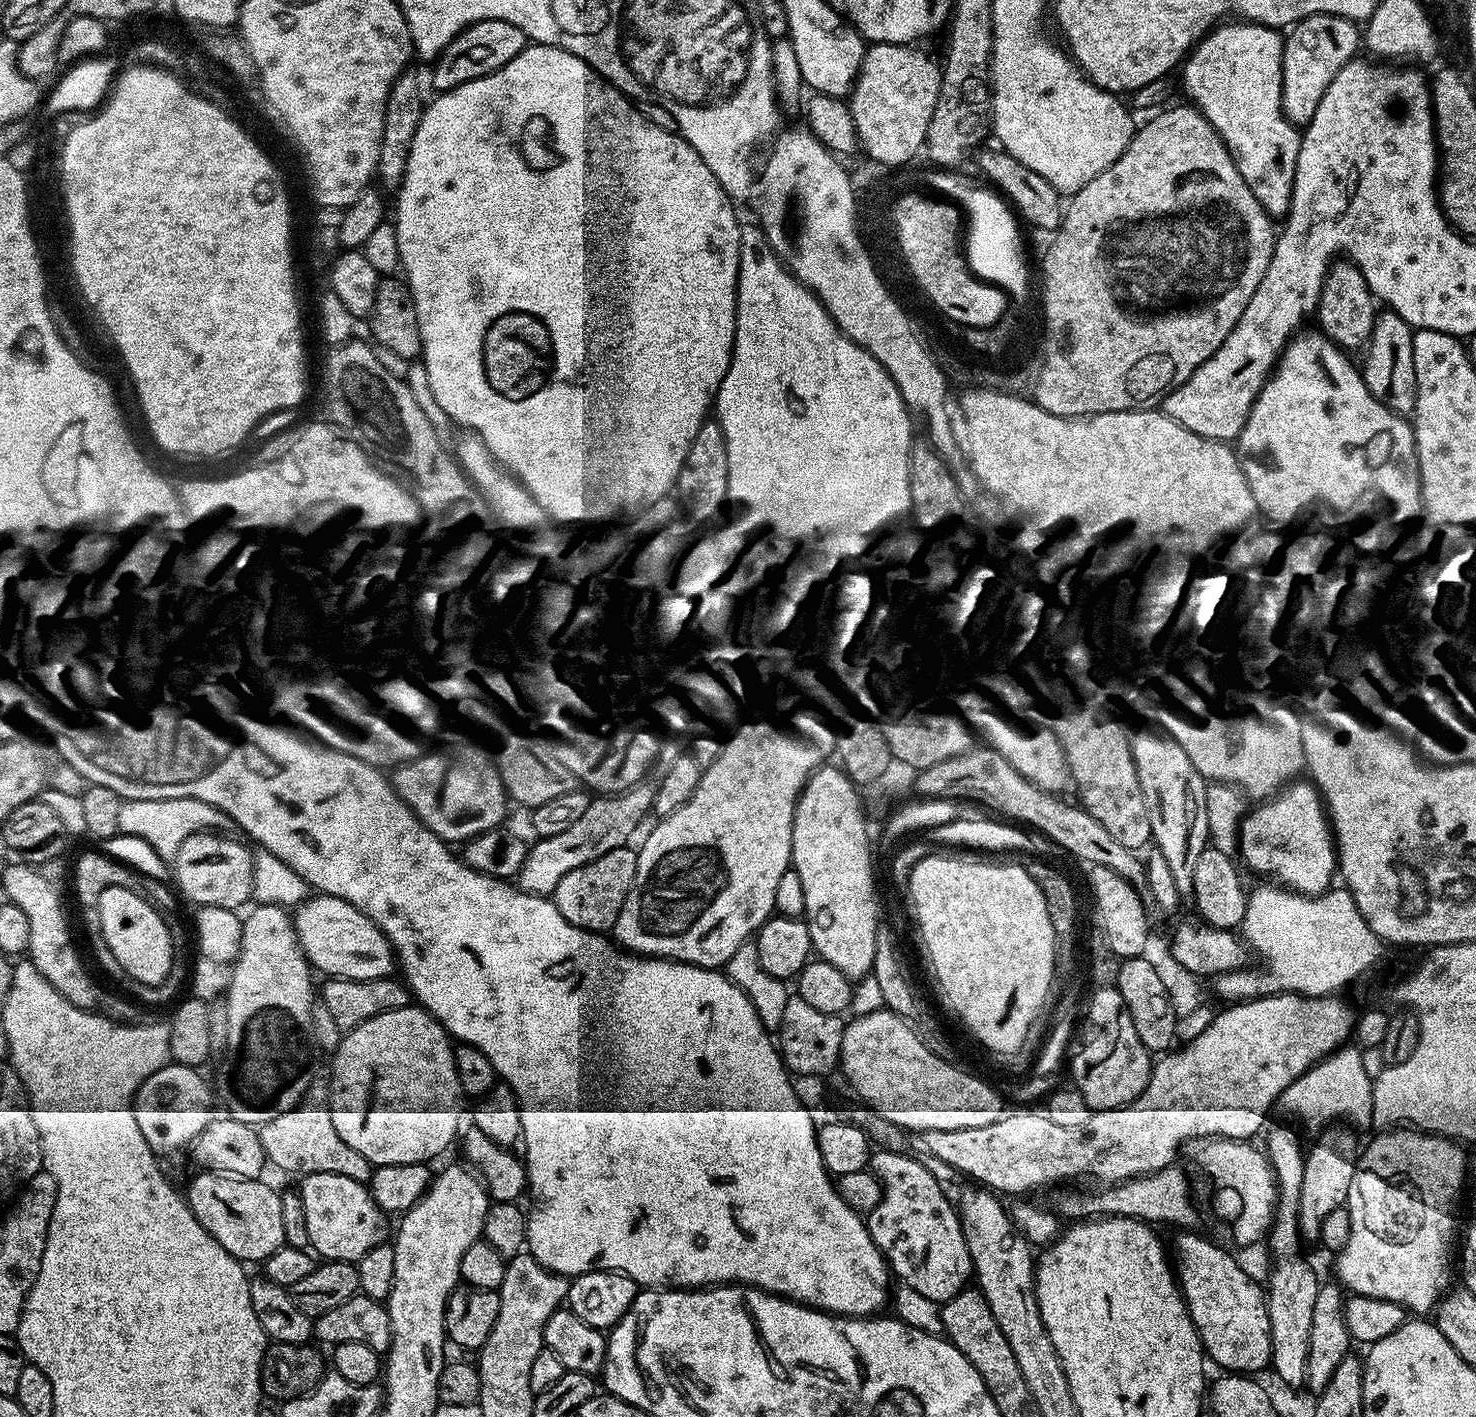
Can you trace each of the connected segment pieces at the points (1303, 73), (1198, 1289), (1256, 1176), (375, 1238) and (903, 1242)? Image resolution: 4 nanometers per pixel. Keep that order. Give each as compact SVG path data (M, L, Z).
M1330 14L1307 16L1287 33L1284 41L1282 90L1284 117L1291 124L1306 126L1311 122L1314 110L1318 110L1318 102L1322 102L1322 94L1326 94L1326 90L1330 90L1330 82L1334 82L1334 74L1338 74L1346 62L1354 59L1357 55L1356 47L1359 49L1361 44L1362 32L1357 21Z
M1192 1230L1179 1233L1174 1252L1174 1271L1178 1277L1180 1290L1184 1294L1184 1304L1188 1307L1190 1318L1200 1333L1207 1359L1232 1374L1260 1374L1272 1363L1272 1343L1270 1342L1270 1318L1268 1301L1263 1287L1252 1281L1252 1276L1227 1252L1216 1244L1211 1244L1204 1236L1195 1236Z
M1208 1138L1199 1145L1196 1152L1196 1164L1212 1179L1216 1187L1216 1196L1224 1204L1232 1207L1232 1213L1228 1220L1232 1225L1228 1232L1236 1244L1256 1244L1265 1239L1268 1229L1272 1227L1272 1215L1276 1213L1276 1175L1272 1169L1272 1163L1263 1151L1255 1148L1255 1143L1242 1140L1222 1140L1219 1138Z
M307 1174L298 1185L298 1193L306 1214L306 1229L309 1234L310 1248L317 1257L329 1260L361 1260L374 1246L385 1243L390 1236L386 1214L374 1202L367 1183L346 1178L342 1174Z
M877 1151L870 1161L871 1171L875 1172L882 1188L882 1198L874 1210L867 1213L868 1233L888 1263L891 1275L897 1276L900 1284L918 1290L918 1294L926 1294L935 1304L943 1305L945 1300L954 1298L963 1288L969 1287L973 1279L972 1259L966 1246L964 1231L960 1225L959 1211L948 1201L942 1185L936 1176L924 1164L915 1160L917 1157L903 1156L900 1152Z

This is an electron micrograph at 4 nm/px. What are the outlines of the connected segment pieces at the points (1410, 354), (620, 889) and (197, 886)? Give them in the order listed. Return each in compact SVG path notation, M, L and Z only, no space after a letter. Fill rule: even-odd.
M1381 311L1376 317L1374 330L1363 353L1362 375L1370 394L1374 394L1378 402L1397 414L1411 414L1416 410L1413 331L1412 325L1405 322L1397 312Z
M625 846L610 850L610 854L602 854L602 858L594 858L594 862L586 862L586 866L578 866L578 870L570 870L550 897L558 906L558 914L587 932L611 933L634 886L634 874L638 870L636 853L635 847Z
M212 830L196 832L190 838L186 838L186 842L182 842L182 846L178 850L174 861L176 867L176 884L175 887L180 887L179 895L185 896L188 900L193 900L193 905L199 906L222 906L233 910L240 910L244 903L249 903L252 900L252 857L253 849L248 849L247 843L239 844L236 840L231 840L230 837L224 836L228 834L217 834Z

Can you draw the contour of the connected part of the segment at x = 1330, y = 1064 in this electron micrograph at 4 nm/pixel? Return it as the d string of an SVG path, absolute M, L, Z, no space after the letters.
M1354 1046L1336 1049L1324 1057L1306 1074L1299 1076L1287 1087L1280 1099L1280 1106L1296 1116L1304 1125L1315 1130L1323 1129L1338 1118L1344 1118L1355 1127L1373 1127L1373 1083L1362 1065L1361 1051Z

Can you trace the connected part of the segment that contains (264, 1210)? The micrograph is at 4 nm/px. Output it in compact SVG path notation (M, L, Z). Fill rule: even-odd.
M203 1170L195 1173L197 1176L188 1184L186 1188L186 1199L194 1218L203 1228L213 1236L236 1260L249 1262L257 1260L263 1262L270 1254L274 1254L279 1248L285 1247L284 1234L282 1228L282 1202L281 1193L275 1191L268 1184L263 1184L263 1179L242 1180L238 1176L223 1176L220 1172L206 1172Z

